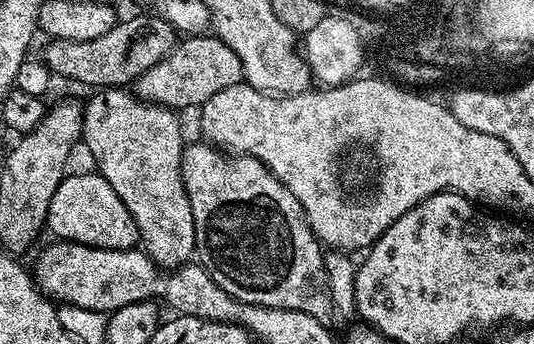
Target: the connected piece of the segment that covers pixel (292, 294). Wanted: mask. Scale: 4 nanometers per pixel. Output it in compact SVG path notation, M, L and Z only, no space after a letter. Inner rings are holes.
M203 140L198 141L193 143L192 146L190 143L183 152L183 183L185 184L185 192L189 196L189 204L193 208L195 249L198 261L209 272L209 276L213 276L213 280L221 288L225 288L225 292L229 292L229 296L233 296L239 302L248 302L254 306L268 306L269 308L300 310L309 316L313 316L319 322L326 323L328 321L327 317L330 319L333 311L331 309L331 293L327 283L327 273L323 267L325 250L312 232L311 226L307 223L307 217L297 200L297 196L293 196L293 192L289 192L289 188L285 188L285 184L281 184L281 180L277 180L277 176L273 176L273 172L261 160L251 158L247 154L232 156L230 153L220 150L214 144L208 144Z

